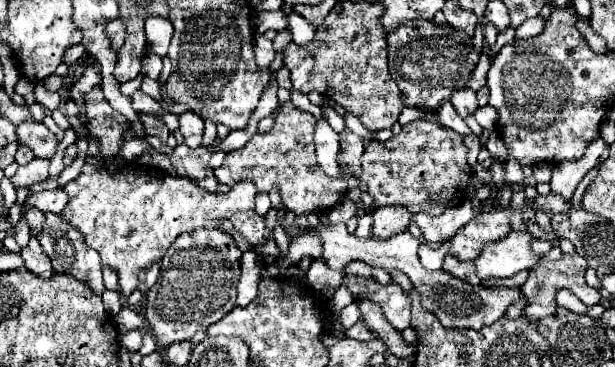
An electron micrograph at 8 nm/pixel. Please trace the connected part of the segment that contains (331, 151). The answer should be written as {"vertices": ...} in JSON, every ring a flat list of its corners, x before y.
{"vertices":[[322,116,316,123,314,133,317,161,328,176,336,180,344,180,346,188,354,190,360,186,360,180,352,174,344,174,342,168,336,164,336,154,340,148,339,140,339,135,332,130,327,119]]}

